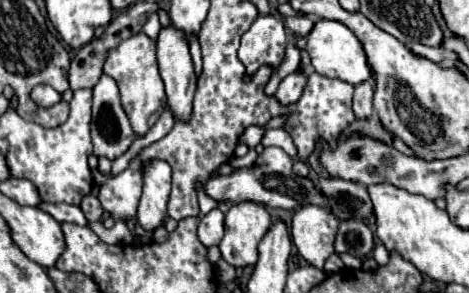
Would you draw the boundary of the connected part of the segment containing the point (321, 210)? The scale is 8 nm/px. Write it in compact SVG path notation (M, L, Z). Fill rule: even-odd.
M305 205L301 207L291 221L291 241L295 243L299 255L311 263L313 267L323 269L323 263L329 255L333 255L335 247L335 235L337 235L337 227L339 227L339 219L335 219L335 215L331 215L331 207L317 207L317 205Z

